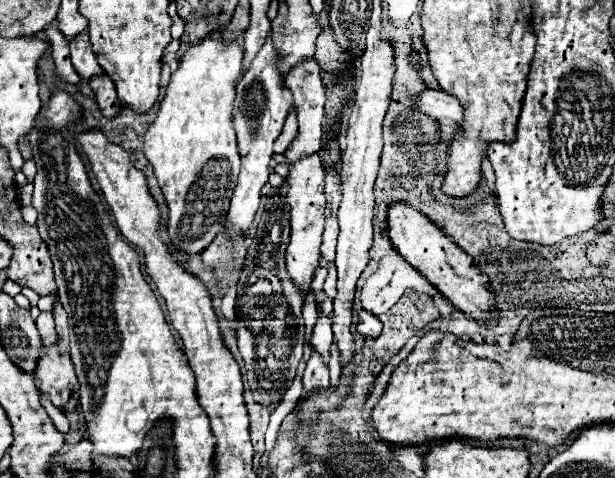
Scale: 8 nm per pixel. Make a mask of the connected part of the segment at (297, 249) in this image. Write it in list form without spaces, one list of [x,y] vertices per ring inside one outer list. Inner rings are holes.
[[[312,154],[306,156],[294,164],[290,164],[288,174],[288,204],[290,204],[290,244],[286,248],[286,270],[292,280],[292,284],[306,294],[312,290],[314,272],[320,262],[320,244],[322,244],[322,232],[324,232],[324,168],[320,164],[320,156]]]

